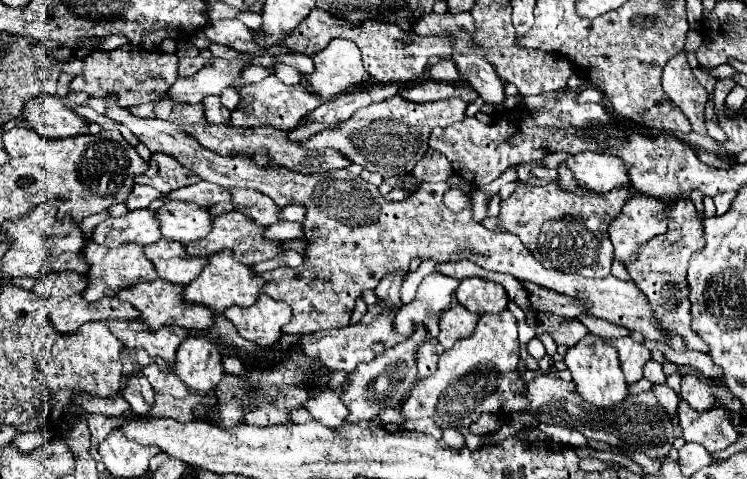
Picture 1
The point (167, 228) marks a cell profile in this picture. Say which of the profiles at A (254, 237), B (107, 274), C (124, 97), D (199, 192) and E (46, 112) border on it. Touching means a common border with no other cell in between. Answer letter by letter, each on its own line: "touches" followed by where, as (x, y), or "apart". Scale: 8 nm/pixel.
A: touches (204, 235)
B: apart
C: apart
D: touches (186, 202)
E: apart

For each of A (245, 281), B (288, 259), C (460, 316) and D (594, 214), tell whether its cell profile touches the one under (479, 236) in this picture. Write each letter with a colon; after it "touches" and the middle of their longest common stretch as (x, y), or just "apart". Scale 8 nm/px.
A: touches (263, 281)
B: touches (283, 267)
C: apart
D: touches (544, 265)

